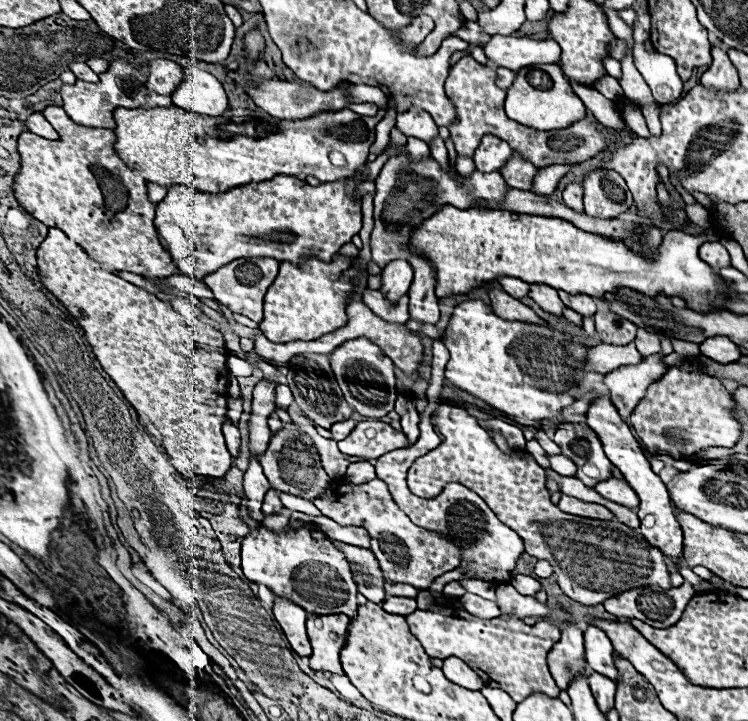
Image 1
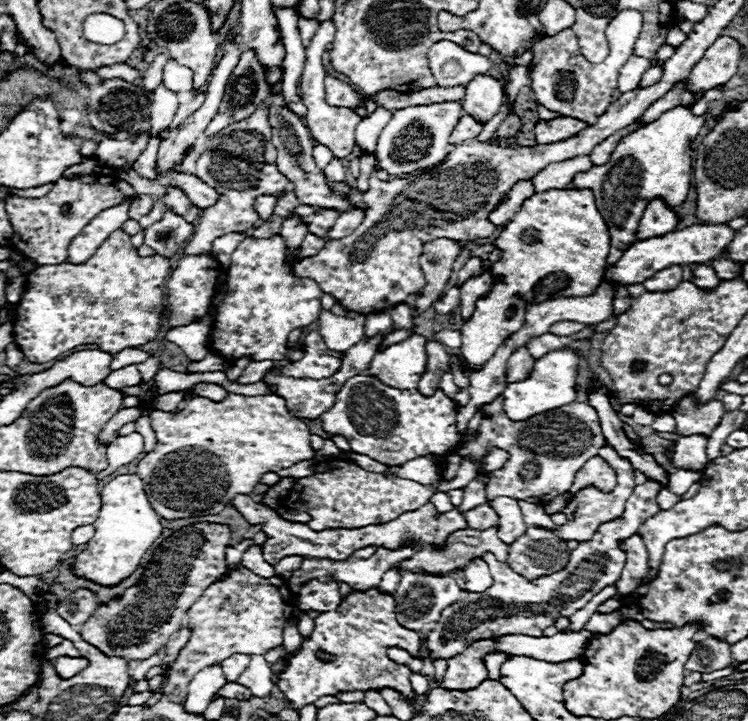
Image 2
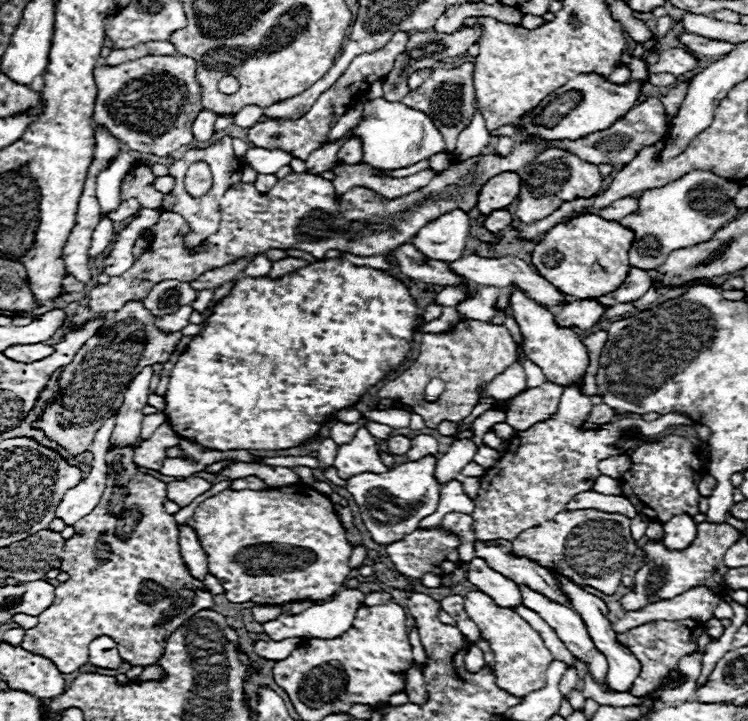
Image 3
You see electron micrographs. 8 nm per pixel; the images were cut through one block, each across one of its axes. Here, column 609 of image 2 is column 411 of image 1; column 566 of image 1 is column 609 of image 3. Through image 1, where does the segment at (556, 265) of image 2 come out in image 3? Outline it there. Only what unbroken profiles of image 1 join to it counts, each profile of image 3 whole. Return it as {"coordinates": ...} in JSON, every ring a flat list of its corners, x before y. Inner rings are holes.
{"coordinates":[[582,214,554,226,532,252,532,266,540,276,544,276,562,294,574,298,598,298,614,292,626,278,630,270,628,250,632,246,634,232,620,226,618,222,608,222,596,214],[552,250,562,254,558,266,552,266]]}

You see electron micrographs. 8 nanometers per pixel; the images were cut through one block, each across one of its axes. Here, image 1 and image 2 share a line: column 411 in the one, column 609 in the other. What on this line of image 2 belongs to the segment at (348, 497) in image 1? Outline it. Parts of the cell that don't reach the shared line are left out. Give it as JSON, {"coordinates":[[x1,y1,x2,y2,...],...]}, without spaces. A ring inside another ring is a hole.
{"coordinates":[[650,478,644,484,638,484,632,496,626,500,622,516,600,524,590,540,580,542,580,546,572,550,568,566,552,576,542,576,540,580,528,582,514,570,510,570,508,564,498,562,492,552,486,552,484,560,490,566,494,586,480,594,466,594,464,600,448,606,438,622,422,628,424,632,428,632,426,648,430,658,452,658,456,652,462,652,468,644,482,638,500,638,506,634,542,636,542,630,554,624,554,618,558,614,572,616,572,612,584,608,584,604,588,604,588,600,596,592,600,592,600,588,614,584,620,578,626,564,626,554,618,542,634,536,638,532,638,526,648,516,660,512,660,506,656,502,660,490,660,482]]}

